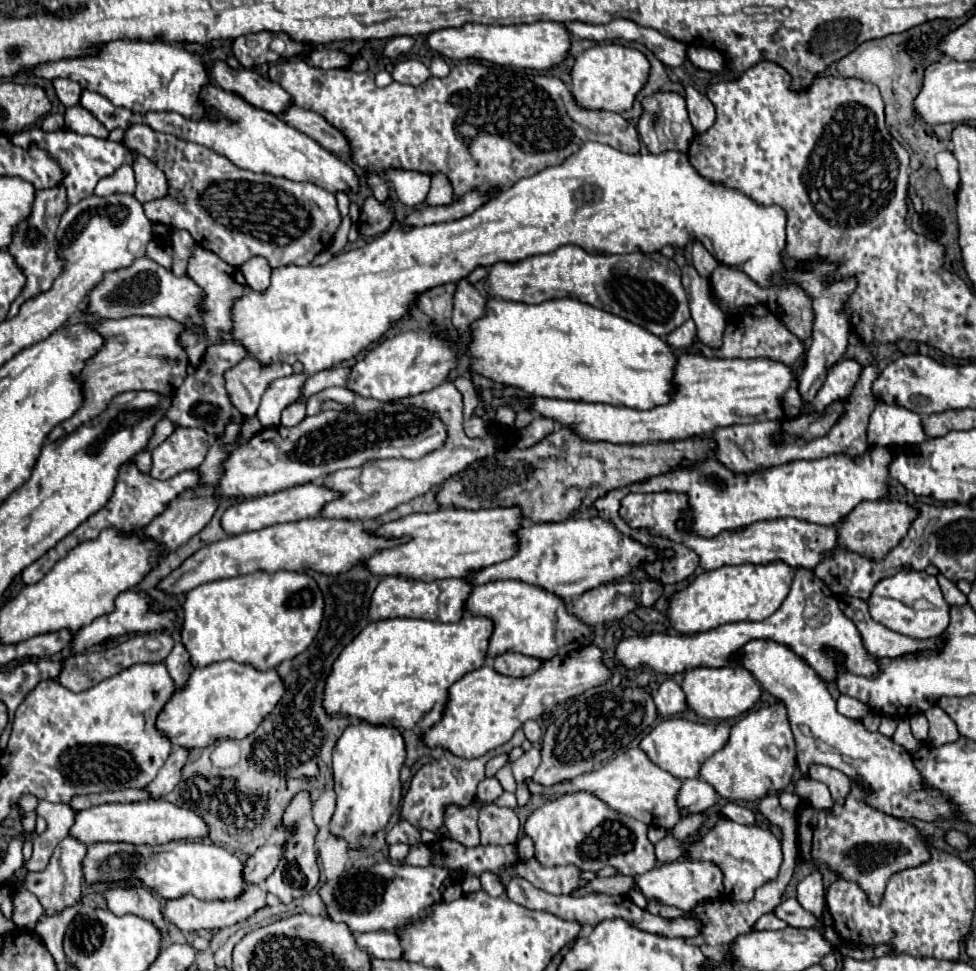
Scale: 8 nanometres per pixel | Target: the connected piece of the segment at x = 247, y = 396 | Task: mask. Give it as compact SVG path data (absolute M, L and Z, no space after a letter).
M243 358L233 368L225 370L223 378L231 402L235 404L235 408L239 408L239 412L243 412L245 418L249 418L257 412L267 386L273 380L289 374L293 374L293 368L289 364L265 366L257 360Z

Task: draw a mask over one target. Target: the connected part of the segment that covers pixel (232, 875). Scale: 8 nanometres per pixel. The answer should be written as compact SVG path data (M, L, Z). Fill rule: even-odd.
M173 840L163 846L135 846L127 842L97 842L87 846L87 854L81 862L83 878L87 884L107 882L129 882L129 878L139 880L143 886L153 890L163 900L175 900L191 894L199 900L233 900L243 894L247 884L243 884L243 862L221 846L193 842L193 840Z

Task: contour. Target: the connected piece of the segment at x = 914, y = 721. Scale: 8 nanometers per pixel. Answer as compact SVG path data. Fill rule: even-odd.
M915 714L915 716L909 716L909 724L911 724L911 732L917 740L925 742L927 740L927 730L929 730L929 724L927 724L927 718L923 714Z

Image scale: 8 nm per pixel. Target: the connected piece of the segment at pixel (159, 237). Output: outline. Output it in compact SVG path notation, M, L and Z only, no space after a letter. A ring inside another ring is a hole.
M151 222L151 232L153 232L153 238L155 242L163 242L165 246L171 246L171 238L173 238L173 228L167 226L167 224L159 224L159 222Z

